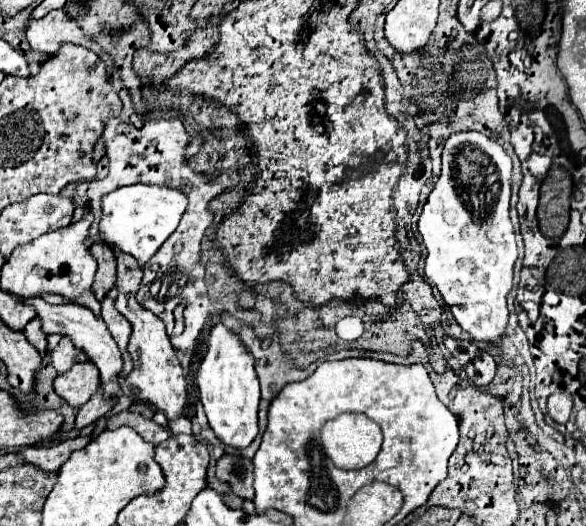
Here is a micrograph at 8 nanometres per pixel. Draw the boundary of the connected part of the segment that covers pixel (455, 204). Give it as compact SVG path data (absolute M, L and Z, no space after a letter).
M455 131L443 147L443 169L427 197L419 219L419 233L429 251L425 259L425 275L435 285L443 301L451 307L453 317L475 341L495 343L505 335L507 327L507 295L513 283L513 265L517 261L517 241L509 219L511 201L511 157L505 147L479 131Z

